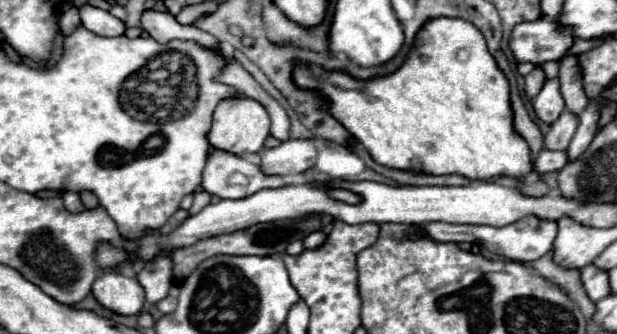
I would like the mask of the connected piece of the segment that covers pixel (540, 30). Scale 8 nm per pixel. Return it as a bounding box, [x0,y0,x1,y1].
[510,21,574,65]

